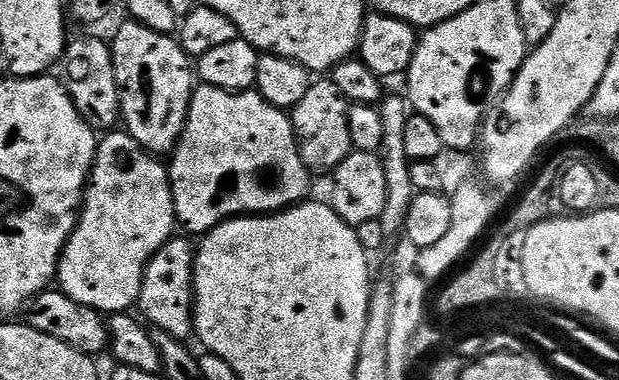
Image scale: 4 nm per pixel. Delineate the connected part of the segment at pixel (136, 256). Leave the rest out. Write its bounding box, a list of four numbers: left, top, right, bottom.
[56,130,176,314]

